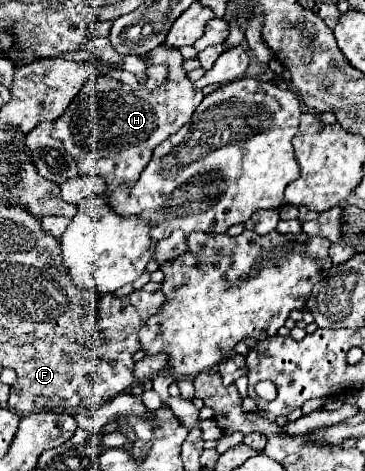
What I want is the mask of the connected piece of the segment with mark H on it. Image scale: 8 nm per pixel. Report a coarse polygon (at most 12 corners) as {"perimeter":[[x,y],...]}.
{"perimeter":[[177,49],[157,89],[99,75],[53,123],[79,175],[133,183],[203,93]]}

